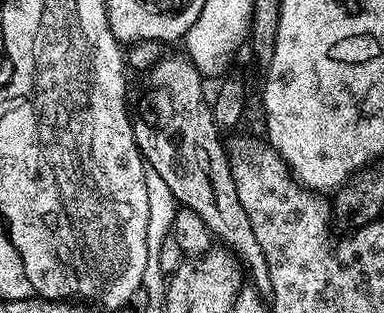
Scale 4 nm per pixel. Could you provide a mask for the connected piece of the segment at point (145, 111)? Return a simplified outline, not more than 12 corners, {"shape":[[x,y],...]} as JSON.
{"shape":[[164,54],[131,128],[178,206],[238,256],[269,265],[237,197],[200,68]]}

